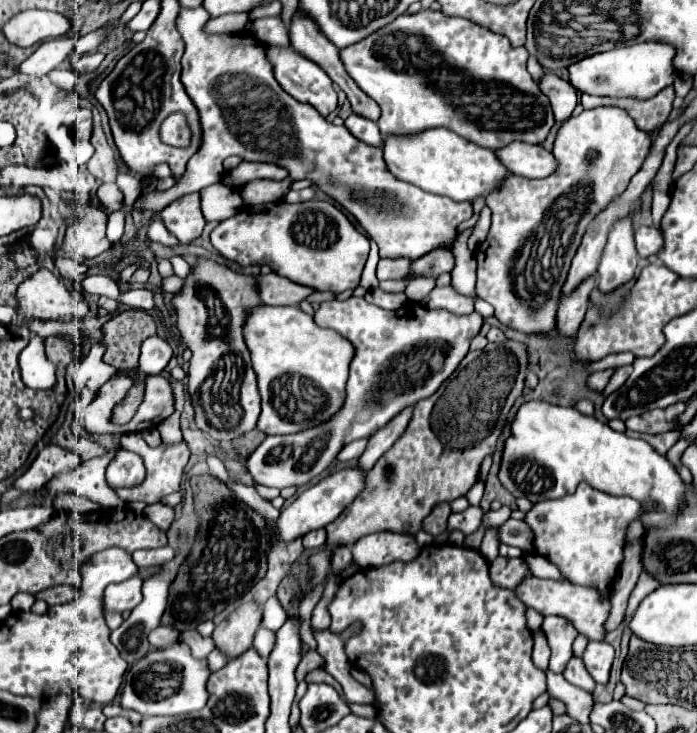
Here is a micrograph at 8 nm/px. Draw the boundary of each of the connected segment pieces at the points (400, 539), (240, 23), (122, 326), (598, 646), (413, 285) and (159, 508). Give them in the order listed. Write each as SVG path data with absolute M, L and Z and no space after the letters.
M375 532L364 536L354 543L352 548L353 560L361 568L383 566L393 560L409 562L419 554L419 544L411 534L397 532Z
M231 13L211 18L205 25L207 34L241 33L248 24L248 13Z
M123 310L103 324L103 360L117 368L137 368L139 348L145 338L157 334L151 314L145 310Z
M591 640L583 652L583 662L589 674L595 678L595 682L607 684L611 662L613 662L613 646L607 642Z
M411 278L411 282L409 282L409 286L407 286L407 296L411 298L411 300L415 300L415 302L419 302L423 296L427 296L429 294L429 290L433 290L433 286L435 286L435 282L433 280L425 280L425 278Z
M149 504L149 506L145 506L143 514L147 518L151 518L159 528L167 530L171 526L171 522L174 521L175 510L167 504Z

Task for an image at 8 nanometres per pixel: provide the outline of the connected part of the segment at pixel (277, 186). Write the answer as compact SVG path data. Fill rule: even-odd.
M253 180L241 188L241 198L245 204L255 206L255 204L267 204L267 202L277 202L283 200L283 196L289 192L293 180Z

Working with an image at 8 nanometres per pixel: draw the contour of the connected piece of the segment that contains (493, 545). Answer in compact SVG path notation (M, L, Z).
M495 526L485 528L485 536L483 536L483 544L481 544L481 552L485 554L485 558L491 562L497 554L499 554L499 530Z

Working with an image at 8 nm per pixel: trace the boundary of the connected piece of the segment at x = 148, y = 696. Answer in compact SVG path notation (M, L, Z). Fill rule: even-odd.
M177 642L163 650L151 650L125 672L121 708L135 710L143 716L177 716L201 710L207 702L205 682L209 674L207 660L195 660L185 642Z

